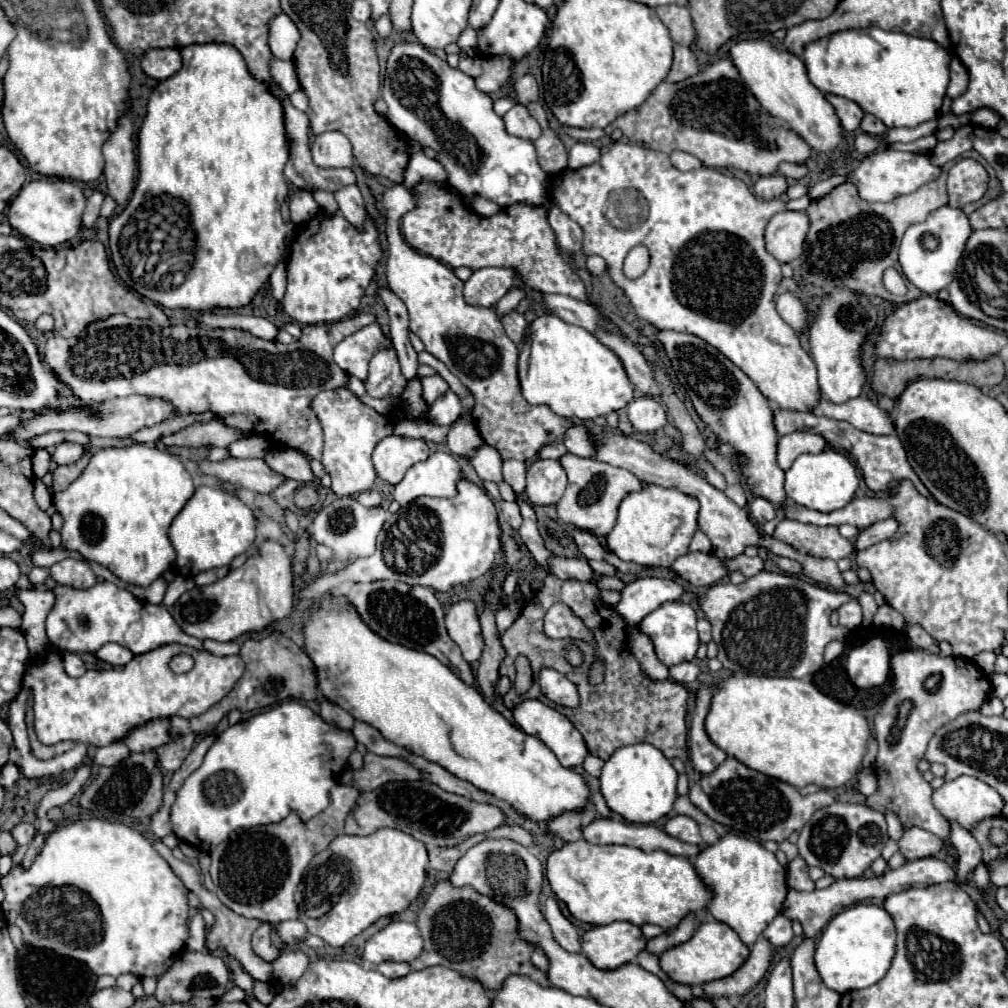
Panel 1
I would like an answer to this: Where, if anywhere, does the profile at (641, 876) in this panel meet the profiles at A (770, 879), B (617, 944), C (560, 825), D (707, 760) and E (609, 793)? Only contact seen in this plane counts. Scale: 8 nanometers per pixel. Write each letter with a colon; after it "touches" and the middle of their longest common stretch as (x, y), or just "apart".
A: touches (703, 883)
B: touches (619, 920)
C: touches (573, 841)
D: apart
E: apart

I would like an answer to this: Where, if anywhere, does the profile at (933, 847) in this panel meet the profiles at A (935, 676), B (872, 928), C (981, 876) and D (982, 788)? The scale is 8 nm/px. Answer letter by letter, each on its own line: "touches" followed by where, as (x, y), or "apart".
A: touches (929, 831)
B: apart
C: apart
D: apart

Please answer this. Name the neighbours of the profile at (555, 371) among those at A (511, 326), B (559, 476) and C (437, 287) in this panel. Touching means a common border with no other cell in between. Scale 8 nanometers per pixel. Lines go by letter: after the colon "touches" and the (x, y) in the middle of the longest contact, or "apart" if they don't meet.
A: touches (526, 333)
B: apart
C: touches (536, 404)

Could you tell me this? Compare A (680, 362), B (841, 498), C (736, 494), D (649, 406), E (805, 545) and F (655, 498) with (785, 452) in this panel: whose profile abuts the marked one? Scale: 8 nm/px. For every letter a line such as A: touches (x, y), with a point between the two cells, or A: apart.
A: touches (776, 455)
B: touches (803, 454)
C: apart
D: apart
E: apart
F: apart

